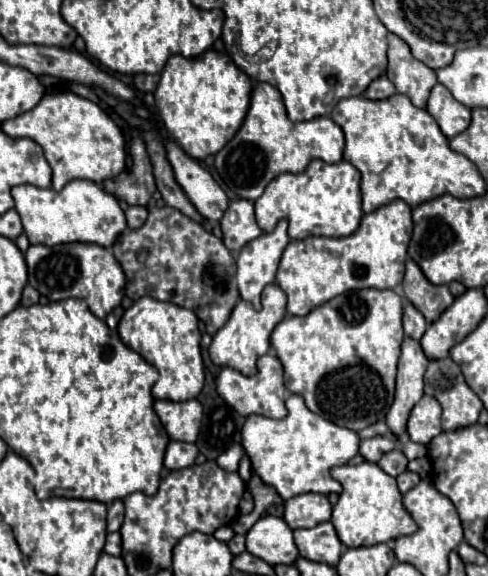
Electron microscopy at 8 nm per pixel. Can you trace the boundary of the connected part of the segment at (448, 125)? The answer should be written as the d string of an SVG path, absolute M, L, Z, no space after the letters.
M434 85L430 99L428 99L428 107L426 111L436 119L436 123L440 125L442 133L452 139L458 133L466 131L466 127L472 121L470 109L462 103L458 103L452 93L444 87L444 85Z

